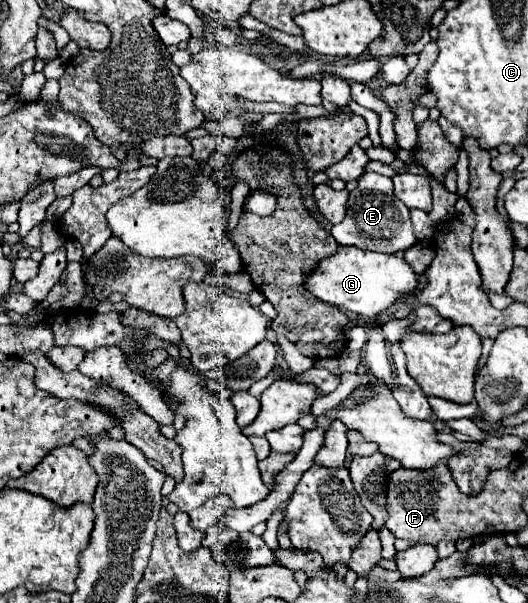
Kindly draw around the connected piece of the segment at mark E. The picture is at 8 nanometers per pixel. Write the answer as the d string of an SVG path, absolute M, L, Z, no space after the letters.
M365 173L359 177L357 189L349 193L347 215L341 223L333 225L331 235L339 245L353 245L381 253L405 251L417 243L407 205L401 205L401 201L397 201L397 197L393 195L391 179L377 173Z

